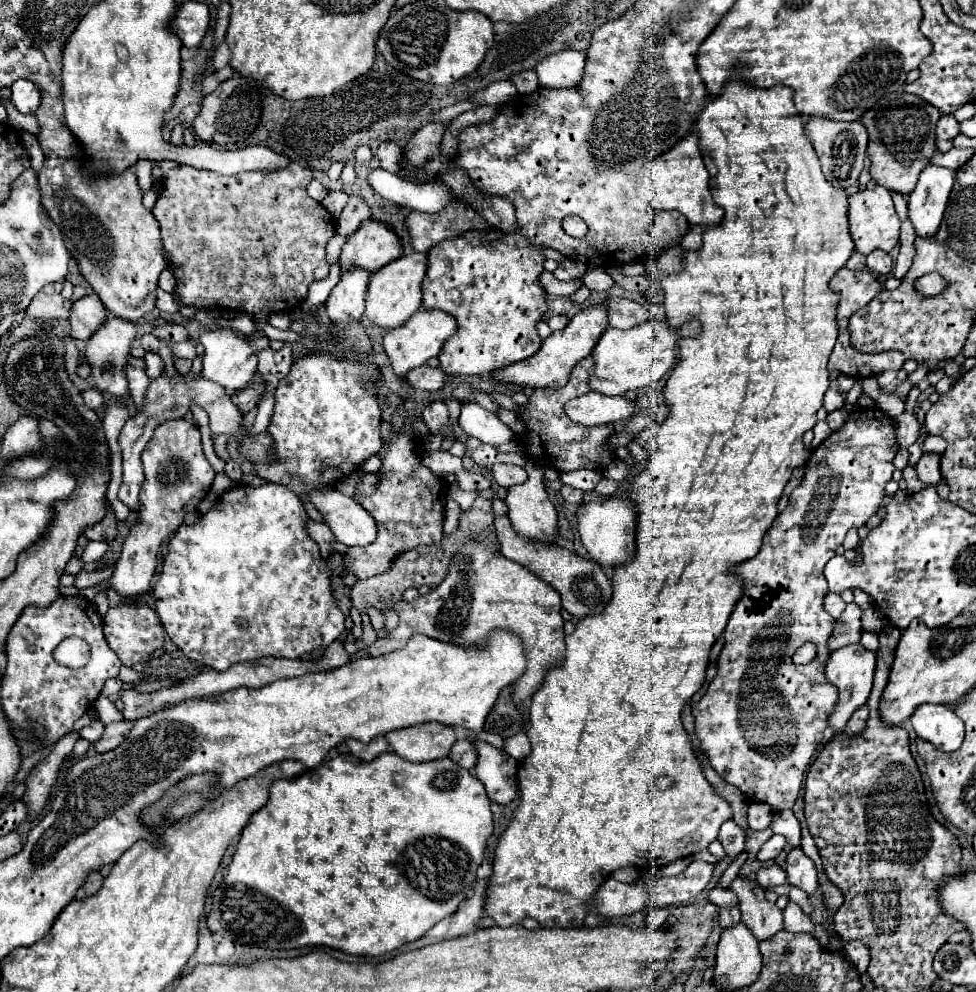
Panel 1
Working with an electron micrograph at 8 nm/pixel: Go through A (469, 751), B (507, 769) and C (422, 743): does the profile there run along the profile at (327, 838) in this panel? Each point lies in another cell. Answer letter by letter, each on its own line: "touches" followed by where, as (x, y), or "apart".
A: touches (457, 763)
B: touches (484, 788)
C: touches (416, 762)

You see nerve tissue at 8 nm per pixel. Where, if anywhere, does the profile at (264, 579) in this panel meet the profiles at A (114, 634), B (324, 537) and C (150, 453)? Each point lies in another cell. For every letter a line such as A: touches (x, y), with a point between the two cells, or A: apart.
A: touches (161, 623)
B: touches (312, 539)
C: touches (175, 532)

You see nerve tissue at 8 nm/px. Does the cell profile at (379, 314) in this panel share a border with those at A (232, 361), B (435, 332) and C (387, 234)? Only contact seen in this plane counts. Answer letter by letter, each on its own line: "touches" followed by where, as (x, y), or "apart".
A: apart
B: touches (406, 320)
C: touches (386, 263)

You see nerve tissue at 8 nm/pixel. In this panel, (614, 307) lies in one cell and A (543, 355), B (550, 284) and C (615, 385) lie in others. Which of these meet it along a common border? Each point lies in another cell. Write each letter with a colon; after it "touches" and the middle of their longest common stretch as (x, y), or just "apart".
A: touches (607, 314)
B: apart
C: touches (631, 326)

